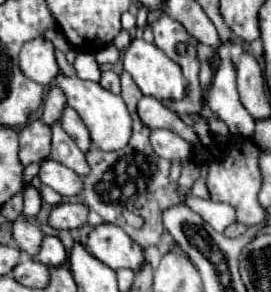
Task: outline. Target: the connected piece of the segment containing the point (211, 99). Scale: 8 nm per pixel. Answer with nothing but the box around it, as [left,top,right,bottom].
[205,43,255,139]

